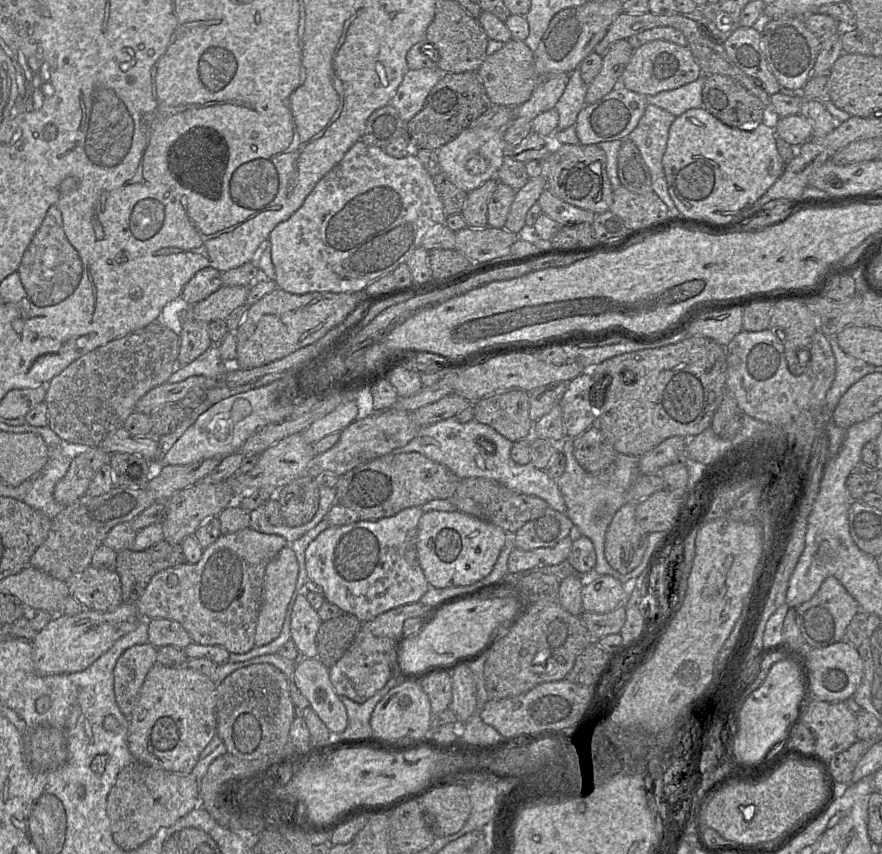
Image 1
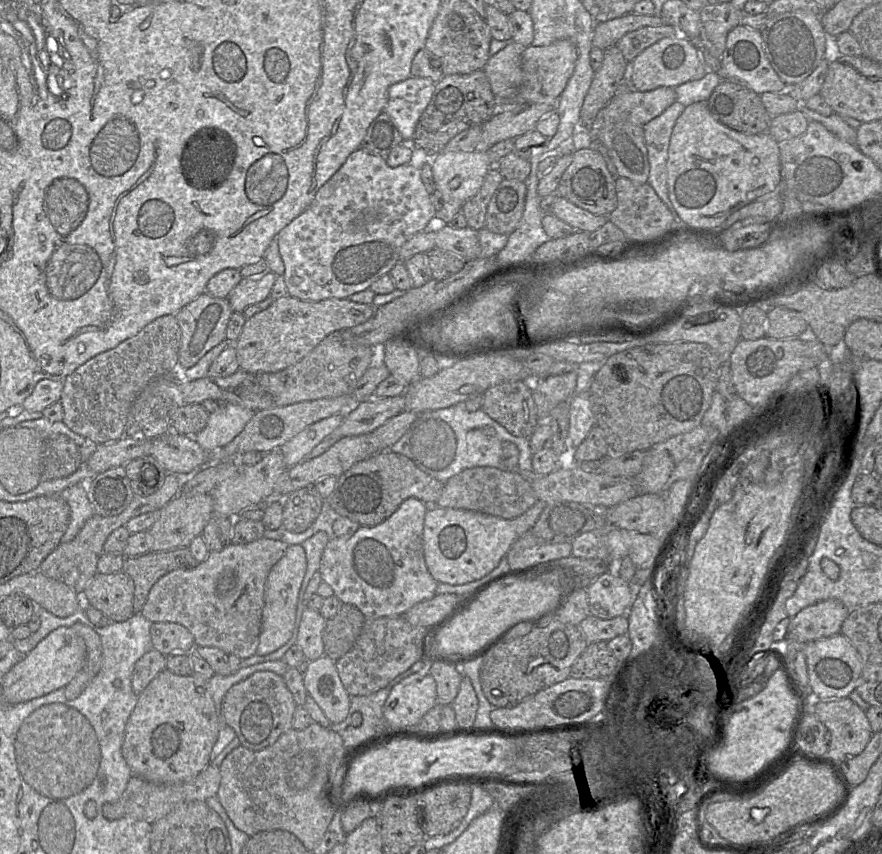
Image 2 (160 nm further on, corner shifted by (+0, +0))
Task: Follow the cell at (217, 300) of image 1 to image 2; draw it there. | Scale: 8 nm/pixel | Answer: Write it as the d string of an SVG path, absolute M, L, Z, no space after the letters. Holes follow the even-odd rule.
M273 272L264 275L242 278L230 291L227 299L233 312L243 312L248 306L259 303L269 297L277 278Z

